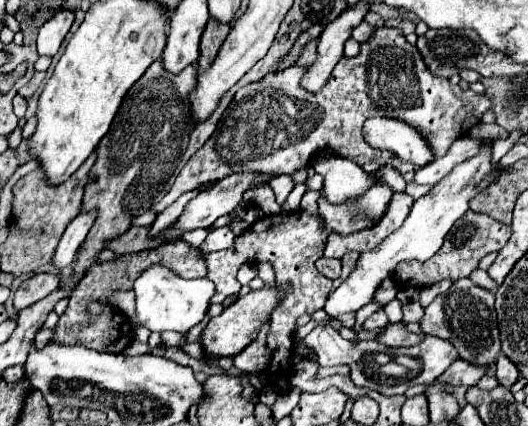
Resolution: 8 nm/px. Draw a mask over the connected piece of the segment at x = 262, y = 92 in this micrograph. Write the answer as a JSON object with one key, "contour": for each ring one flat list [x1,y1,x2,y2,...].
{"contour":[[379,27,375,29,375,37,371,41,365,41,361,45,359,55,355,57,341,57,339,65,331,71,331,81,319,91,319,93,307,93,307,89,301,87,301,77,311,65,299,67,293,65,279,73,269,73,263,77,263,81,255,81,251,85,241,87,231,105,227,107,227,113,221,117,215,133,209,137,209,141,187,161,187,165,177,175,173,187,169,193,159,201,152,204,150,210,160,213,167,209,179,195,197,189,199,185,207,181,217,181,229,173,243,173,243,171,263,171,263,173,275,173,275,175,293,175,295,171,309,167,315,159,315,153,327,151,339,157,349,157,359,165,365,163,389,163,395,165,395,153,387,153,387,149,371,149,367,141,363,141,363,121,367,117,391,117,399,121,407,121,407,125,413,125,421,137,427,141,427,145,433,151,433,157,443,157,449,149,449,145,463,137,473,125,481,121,481,115,491,107,491,101,487,95,475,95,471,89,461,89,459,85,453,85,443,79,429,73,429,69,423,63,421,53,415,45,405,41,405,35,399,29,391,27]]}

